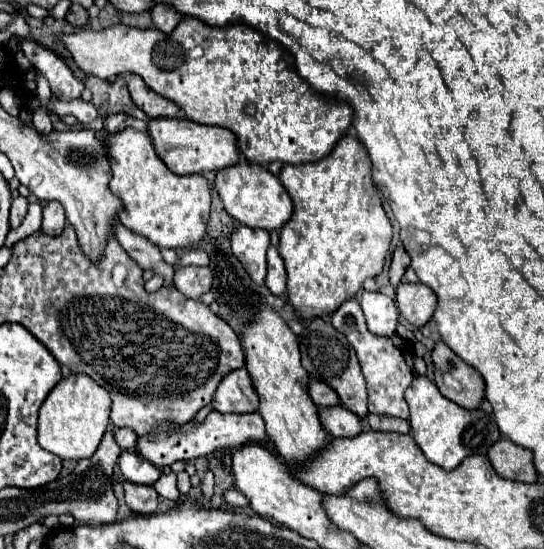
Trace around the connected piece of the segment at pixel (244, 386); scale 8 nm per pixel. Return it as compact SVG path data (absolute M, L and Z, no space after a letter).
M244 367L230 371L230 375L222 379L214 393L212 407L218 413L254 413L258 409L258 395Z

